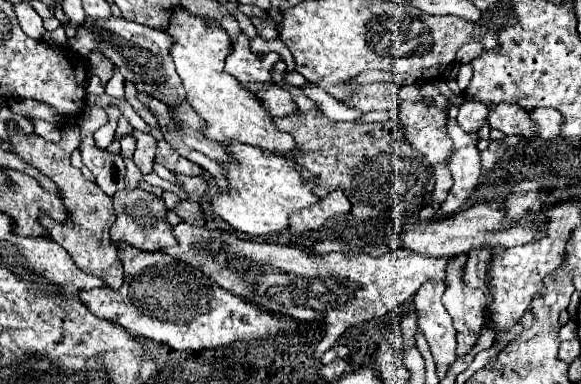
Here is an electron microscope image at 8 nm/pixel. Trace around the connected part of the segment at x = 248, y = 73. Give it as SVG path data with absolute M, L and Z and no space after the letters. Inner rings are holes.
M241 33L233 51L226 58L225 71L233 75L239 82L265 83L271 81L271 65L279 61L281 55L269 52L264 55L251 53L247 37ZM269 55L269 57L267 57Z

